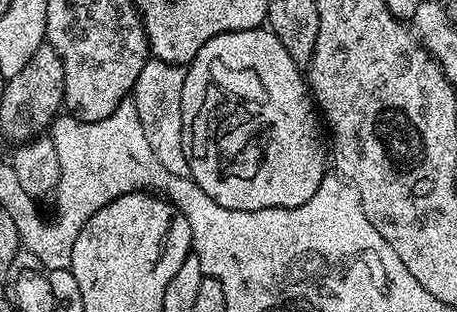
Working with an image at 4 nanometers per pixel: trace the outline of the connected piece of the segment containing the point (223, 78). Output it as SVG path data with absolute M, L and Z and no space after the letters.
M259 27L216 35L208 39L208 43L204 43L204 47L200 47L198 54L190 60L186 69L182 96L184 151L188 159L190 176L202 188L204 195L216 199L220 207L232 207L232 211L260 211L261 209L291 209L308 203L308 199L316 195L316 187L320 187L320 183L328 175L328 145L327 142L326 145L322 142L322 133L324 137L324 125L320 120L319 110L312 107L312 94L303 70L294 62L292 55L284 51L284 43L280 43L280 39L276 39L276 35L270 32L269 28Z

